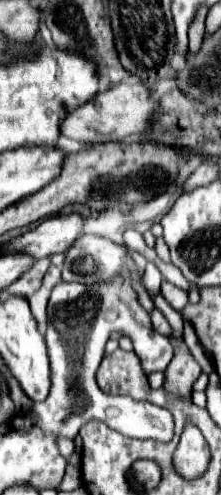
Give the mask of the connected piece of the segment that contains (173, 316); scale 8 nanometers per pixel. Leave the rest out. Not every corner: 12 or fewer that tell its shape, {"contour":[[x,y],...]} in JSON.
{"contour":[[155,298],[155,306],[165,314],[173,330],[183,328],[179,312],[163,300]]}

